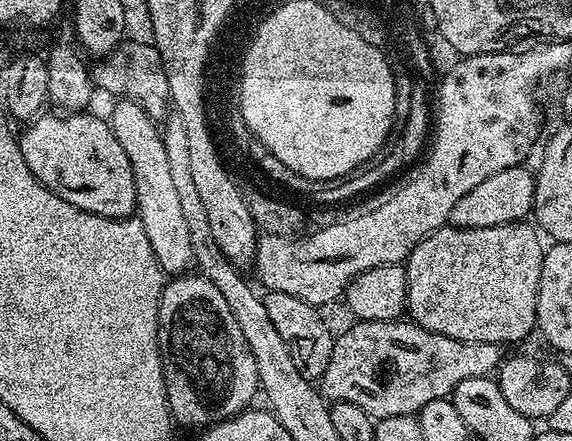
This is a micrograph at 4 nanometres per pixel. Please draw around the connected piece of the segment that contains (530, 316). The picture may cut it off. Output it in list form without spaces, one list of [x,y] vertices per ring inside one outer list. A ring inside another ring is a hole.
[[[529,222],[487,226],[486,228],[436,228],[407,261],[409,274],[408,315],[420,328],[463,342],[491,342],[508,346],[534,335],[537,327],[539,274],[543,270],[545,248],[538,229]]]

